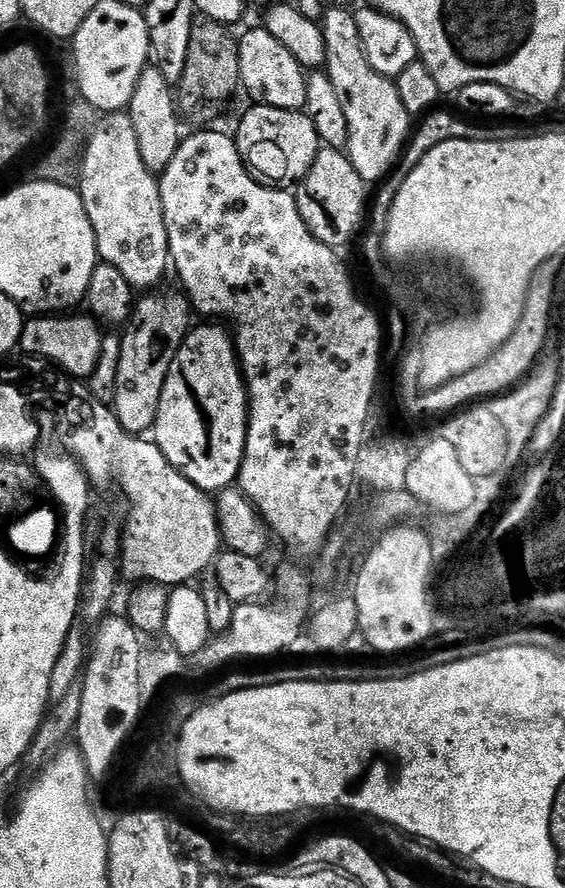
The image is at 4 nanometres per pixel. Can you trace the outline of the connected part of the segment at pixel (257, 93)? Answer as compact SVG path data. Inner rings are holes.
M252 28L238 40L238 66L243 91L248 91L249 101L266 106L274 106L291 112L301 111L306 106L306 86L308 76L299 62L270 34L267 28Z

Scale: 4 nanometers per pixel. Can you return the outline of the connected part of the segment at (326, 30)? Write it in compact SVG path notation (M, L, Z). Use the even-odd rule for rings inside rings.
M329 7L320 29L326 42L324 68L330 82L334 82L334 91L338 93L342 111L346 113L348 157L365 184L379 185L395 169L398 157L409 139L408 111L406 106L402 106L402 98L398 98L395 79L378 74L378 70L370 66L370 58L366 58L366 50L362 50L356 14L351 7Z

